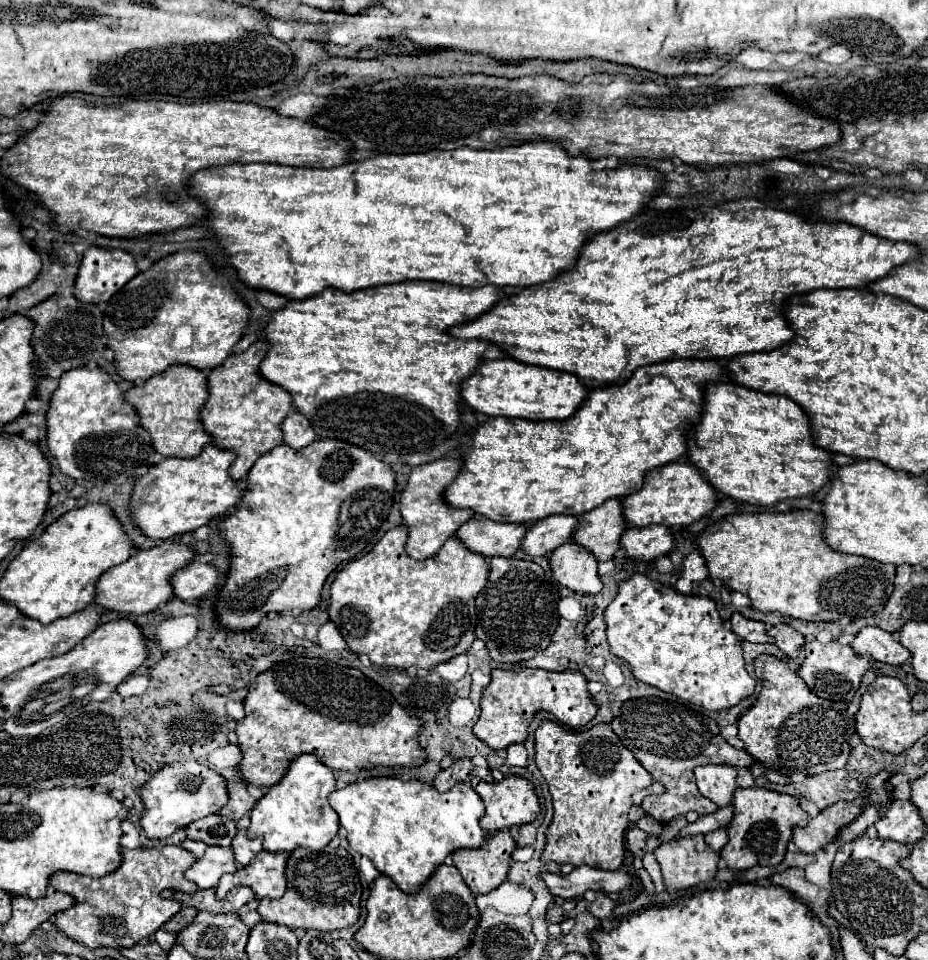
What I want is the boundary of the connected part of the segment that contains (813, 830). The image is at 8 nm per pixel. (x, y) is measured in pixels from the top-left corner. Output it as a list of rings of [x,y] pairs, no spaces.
[[[838,801],[820,811],[806,827],[796,827],[792,841],[802,853],[816,853],[818,849],[826,847],[844,825],[852,823],[860,811],[860,803]]]

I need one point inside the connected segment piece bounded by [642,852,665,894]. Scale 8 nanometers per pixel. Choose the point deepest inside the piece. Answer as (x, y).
(650, 864)

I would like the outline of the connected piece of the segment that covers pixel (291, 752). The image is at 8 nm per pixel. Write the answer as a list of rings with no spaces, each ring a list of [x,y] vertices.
[[[314,657],[276,663],[252,683],[244,699],[244,719],[236,721],[242,753],[238,769],[246,783],[272,787],[300,753],[316,755],[334,771],[358,771],[374,765],[416,767],[426,755],[418,745],[422,719],[408,715],[396,699],[360,669]]]

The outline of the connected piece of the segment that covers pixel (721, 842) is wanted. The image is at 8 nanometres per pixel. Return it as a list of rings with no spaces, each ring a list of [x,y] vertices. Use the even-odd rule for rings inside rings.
[[[716,829],[716,831],[708,833],[708,835],[706,835],[706,841],[708,841],[708,845],[710,845],[716,853],[720,853],[722,847],[726,845],[726,829]]]

